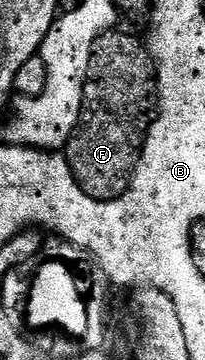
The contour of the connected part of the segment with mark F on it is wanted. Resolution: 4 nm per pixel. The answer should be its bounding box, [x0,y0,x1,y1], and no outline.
[63,29,158,203]

